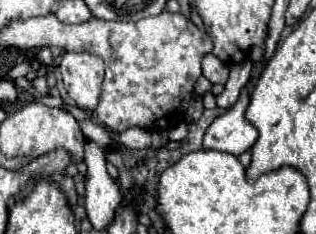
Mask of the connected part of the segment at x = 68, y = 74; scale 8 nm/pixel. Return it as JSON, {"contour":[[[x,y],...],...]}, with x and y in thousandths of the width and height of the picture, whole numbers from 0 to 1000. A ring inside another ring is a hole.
{"contour":[[[212,222],[187,274],[187,299],[199,368],[237,444],[263,470],[301,470],[326,359],[326,256],[275,222]]]}

